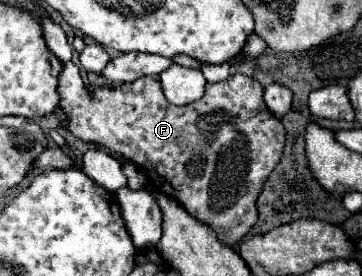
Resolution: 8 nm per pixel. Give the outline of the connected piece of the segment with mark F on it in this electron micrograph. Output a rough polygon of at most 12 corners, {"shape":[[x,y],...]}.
{"shape":[[237,73],[177,107],[159,79],[91,95],[75,137],[135,163],[233,247],[285,129]]}

